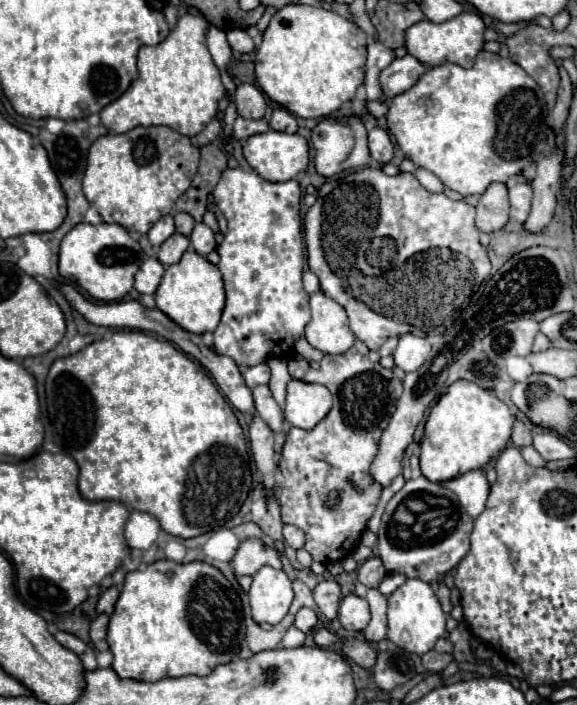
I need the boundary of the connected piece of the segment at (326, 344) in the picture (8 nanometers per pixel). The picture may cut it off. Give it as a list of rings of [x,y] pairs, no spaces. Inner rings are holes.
[[[324,292],[310,296],[312,320],[308,322],[306,340],[324,354],[342,354],[354,346],[356,338],[348,328],[346,310]]]

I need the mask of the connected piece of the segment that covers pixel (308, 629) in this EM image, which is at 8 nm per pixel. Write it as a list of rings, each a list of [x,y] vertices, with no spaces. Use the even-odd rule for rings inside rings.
[[[300,608],[298,614],[296,614],[296,620],[294,620],[294,626],[300,628],[304,634],[312,634],[314,628],[318,624],[318,616],[312,608]]]

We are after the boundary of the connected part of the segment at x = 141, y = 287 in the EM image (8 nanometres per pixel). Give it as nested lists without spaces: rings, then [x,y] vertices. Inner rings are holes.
[[[148,258],[140,270],[136,272],[136,282],[134,288],[140,294],[154,294],[160,286],[160,280],[164,276],[164,266],[156,258]]]

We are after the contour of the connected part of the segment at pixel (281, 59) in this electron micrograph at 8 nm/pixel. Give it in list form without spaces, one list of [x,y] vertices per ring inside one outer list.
[[[292,4],[280,8],[270,26],[264,32],[264,40],[256,50],[256,80],[264,94],[284,106],[288,112],[300,118],[324,118],[336,112],[342,102],[352,100],[356,88],[364,82],[366,64],[366,34],[352,22],[336,12],[324,10],[320,6]]]

